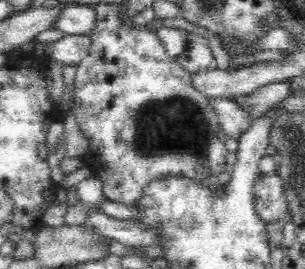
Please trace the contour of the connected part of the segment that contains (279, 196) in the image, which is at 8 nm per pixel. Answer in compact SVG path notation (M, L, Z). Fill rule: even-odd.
M277 168L275 172L254 180L254 211L264 224L276 223L278 218L289 210L283 184L283 180L277 175Z

